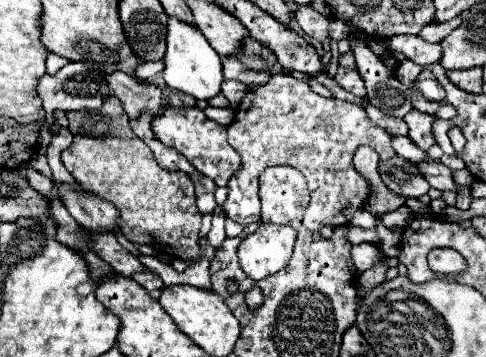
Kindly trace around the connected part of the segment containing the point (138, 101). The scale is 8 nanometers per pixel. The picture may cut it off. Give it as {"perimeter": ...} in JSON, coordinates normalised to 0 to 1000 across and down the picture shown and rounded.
{"perimeter":[[[251,202],[218,213],[218,230],[226,235],[230,269],[239,269],[255,291],[255,308],[272,336],[284,336],[288,319],[300,308],[313,314],[317,325],[337,314],[333,258],[321,235],[280,224],[276,213],[267,218],[263,207]]]}

